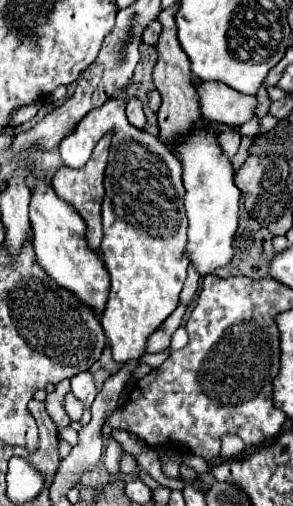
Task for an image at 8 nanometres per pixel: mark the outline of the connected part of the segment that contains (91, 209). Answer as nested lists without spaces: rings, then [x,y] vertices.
[[[110,135],[102,137],[100,143],[94,147],[94,153],[90,157],[90,161],[86,163],[86,167],[82,169],[70,169],[70,167],[60,167],[56,171],[56,175],[52,177],[52,187],[56,189],[56,193],[68,201],[78,213],[80,217],[86,221],[86,243],[90,243],[92,251],[100,249],[100,241],[102,241],[102,221],[100,221],[100,207],[102,207],[102,199],[104,199],[104,169],[106,169],[106,159],[108,159],[108,147],[110,147]]]

